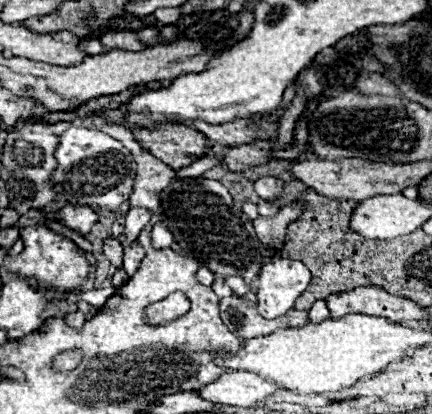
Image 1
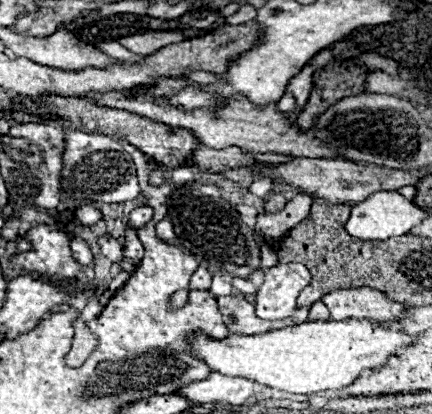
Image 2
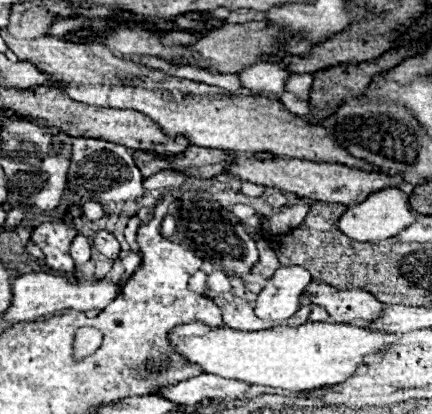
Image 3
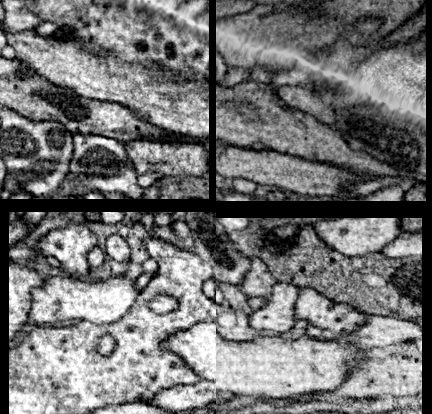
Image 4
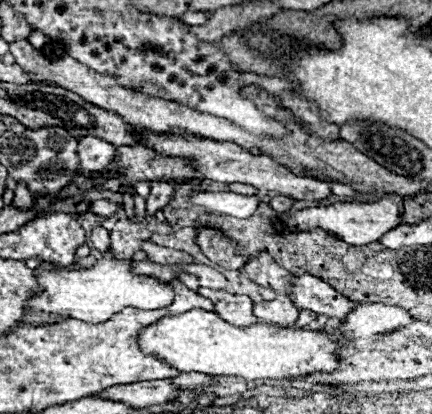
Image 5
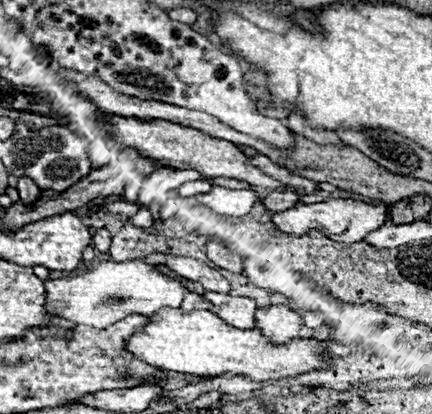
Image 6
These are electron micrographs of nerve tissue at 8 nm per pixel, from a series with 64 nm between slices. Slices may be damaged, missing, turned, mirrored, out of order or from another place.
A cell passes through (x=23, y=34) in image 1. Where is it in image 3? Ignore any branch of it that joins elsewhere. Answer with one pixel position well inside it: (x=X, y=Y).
(x=209, y=117)

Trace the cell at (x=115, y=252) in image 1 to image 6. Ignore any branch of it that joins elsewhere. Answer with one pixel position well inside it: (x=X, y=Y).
(x=102, y=240)

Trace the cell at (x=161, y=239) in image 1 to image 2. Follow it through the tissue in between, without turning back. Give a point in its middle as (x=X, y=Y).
(x=163, y=230)

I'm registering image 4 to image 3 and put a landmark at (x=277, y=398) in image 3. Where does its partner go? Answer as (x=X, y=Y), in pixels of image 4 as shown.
(x=272, y=411)

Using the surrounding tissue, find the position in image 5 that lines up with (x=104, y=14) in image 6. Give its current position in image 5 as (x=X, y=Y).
(x=109, y=18)

